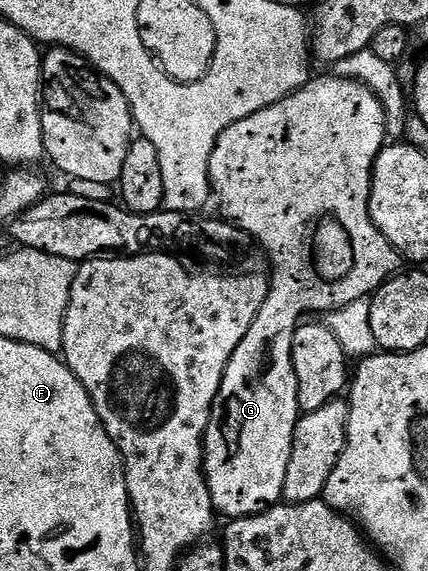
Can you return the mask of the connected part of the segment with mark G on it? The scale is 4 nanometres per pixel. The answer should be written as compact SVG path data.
M330 75L331 77L319 77L307 82L305 87L301 87L295 93L290 93L285 99L281 99L277 103L273 103L269 107L265 107L261 111L257 111L253 115L249 115L249 119L241 119L237 123L233 123L233 127L229 127L223 134L217 139L217 143L213 147L213 155L209 159L209 175L211 176L211 192L214 200L219 200L219 209L224 218L230 221L232 225L237 229L242 229L244 234L248 238L251 237L255 241L260 241L263 244L263 249L267 252L267 257L271 260L271 269L275 274L270 274L269 284L267 287L267 294L265 295L265 303L261 303L261 311L257 311L257 319L253 323L253 327L249 327L249 335L245 335L245 339L241 339L241 347L237 347L237 351L233 351L233 359L229 359L227 369L223 372L223 378L221 379L221 387L217 391L217 399L213 403L211 408L211 418L207 424L207 430L203 436L203 474L207 477L207 486L209 487L209 495L213 499L215 504L216 514L222 515L224 518L234 519L236 517L252 517L258 513L263 513L267 509L273 508L275 505L280 504L283 501L283 488L285 487L285 471L289 471L289 463L291 462L291 448L293 447L293 435L295 434L295 428L300 419L299 400L297 399L297 375L295 374L295 368L293 367L293 355L291 354L291 344L293 343L293 335L299 330L303 317L306 313L320 313L320 315L326 315L332 313L334 309L340 309L345 307L349 303L353 303L357 299L362 297L371 297L376 289L379 289L389 278L394 277L396 273L401 269L401 258L397 250L390 245L385 239L385 235L381 235L381 231L378 227L371 222L371 212L369 211L369 199L371 198L371 176L373 175L373 167L375 166L375 160L377 155L388 144L389 138L387 135L387 116L383 110L382 103L377 99L377 95L369 87L365 87L359 81L350 81L348 77L340 77L338 75Z

